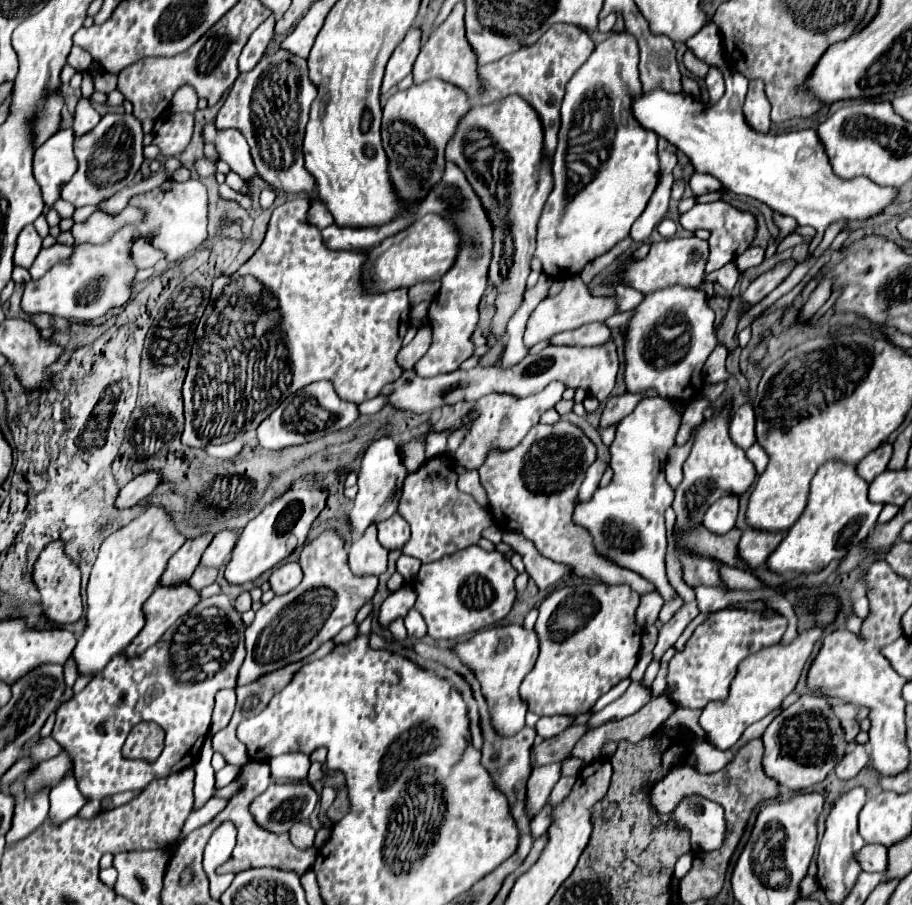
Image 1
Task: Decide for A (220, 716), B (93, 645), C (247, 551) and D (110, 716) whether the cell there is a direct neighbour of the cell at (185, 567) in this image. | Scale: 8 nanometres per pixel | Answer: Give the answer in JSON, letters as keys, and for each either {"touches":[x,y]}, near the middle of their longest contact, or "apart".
{"A":"apart","B":{"touches":[169,559]},"C":"apart","D":"apart"}

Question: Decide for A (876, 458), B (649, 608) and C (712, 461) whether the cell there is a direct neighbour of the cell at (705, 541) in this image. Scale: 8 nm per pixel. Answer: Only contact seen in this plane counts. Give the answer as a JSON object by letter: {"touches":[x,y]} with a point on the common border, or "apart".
{"A":"apart","B":"apart","C":{"touches":[692,528]}}

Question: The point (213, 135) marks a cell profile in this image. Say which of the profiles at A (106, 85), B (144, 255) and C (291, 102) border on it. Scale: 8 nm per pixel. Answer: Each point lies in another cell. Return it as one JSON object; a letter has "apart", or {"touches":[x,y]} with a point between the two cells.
{"A":"apart","B":"apart","C":{"touches":[244,137]}}

